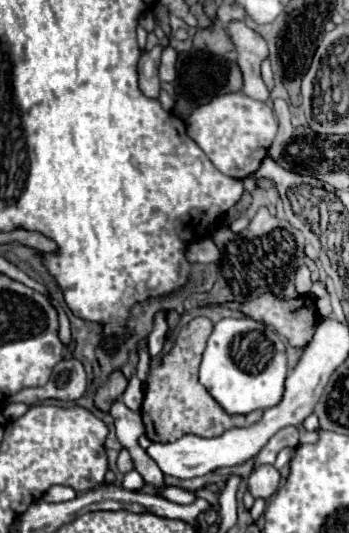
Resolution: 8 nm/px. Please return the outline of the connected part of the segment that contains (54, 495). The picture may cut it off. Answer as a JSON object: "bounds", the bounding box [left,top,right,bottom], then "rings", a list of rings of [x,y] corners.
{"bounds":[42,485,76,503],"rings":[[[56,485],[56,487],[50,487],[50,491],[46,491],[42,499],[46,503],[62,503],[62,501],[70,501],[74,497],[76,497],[76,491],[72,487],[60,487],[60,485]]]}

